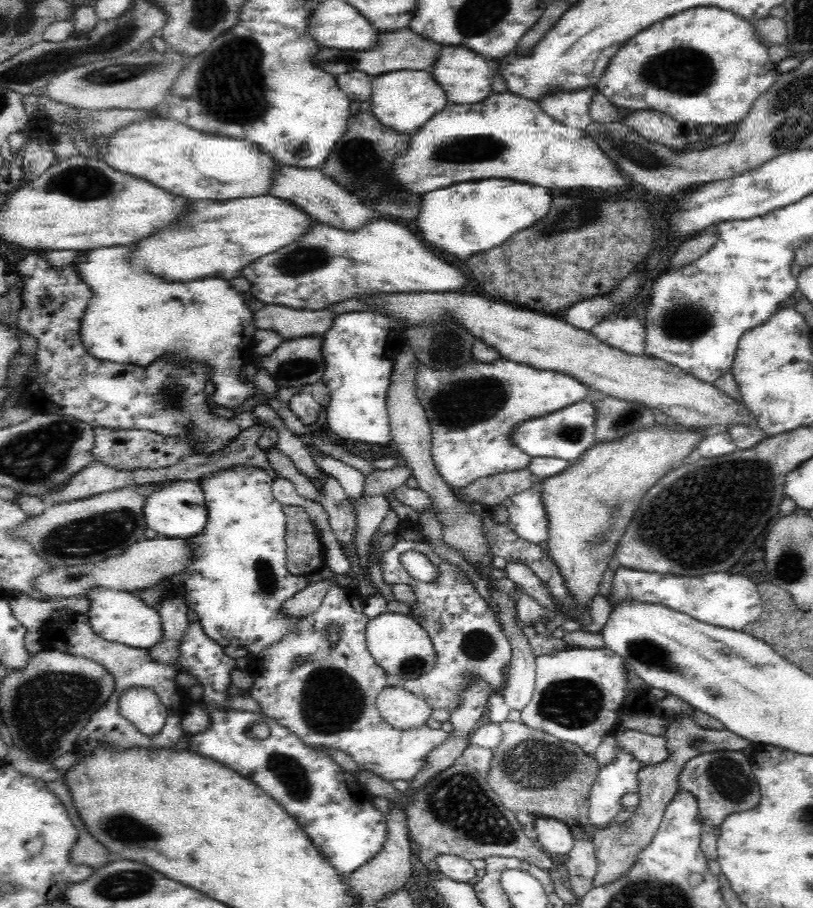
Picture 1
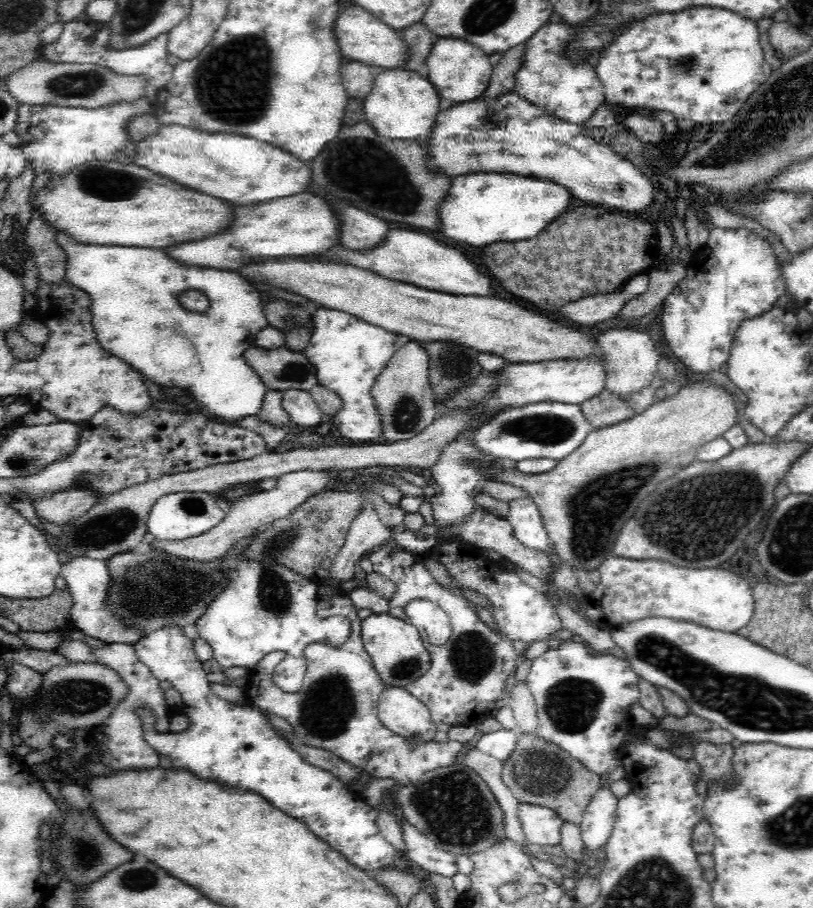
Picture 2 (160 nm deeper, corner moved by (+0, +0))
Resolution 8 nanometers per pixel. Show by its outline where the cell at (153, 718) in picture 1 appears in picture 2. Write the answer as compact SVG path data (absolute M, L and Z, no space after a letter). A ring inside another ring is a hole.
M163 625L155 629L148 636L132 645L137 653L138 660L142 661L159 681L167 680L170 688L180 695L180 706L183 714L188 717L188 726L176 733L158 733L154 728L152 712L145 707L140 707L137 713L142 716L144 740L158 756L167 756L172 760L174 769L186 769L201 777L205 781L217 781L236 788L243 788L264 797L286 815L302 821L320 840L329 844L335 851L343 854L355 867L368 872L384 869L392 864L396 850L382 836L376 825L378 811L365 804L365 800L358 800L356 794L350 794L344 788L344 782L336 780L333 773L317 765L310 764L302 759L301 755L292 745L274 731L268 718L252 705L248 708L239 708L236 704L216 696L210 688L211 682L206 679L206 671L202 661L197 657L194 645L178 625Z

